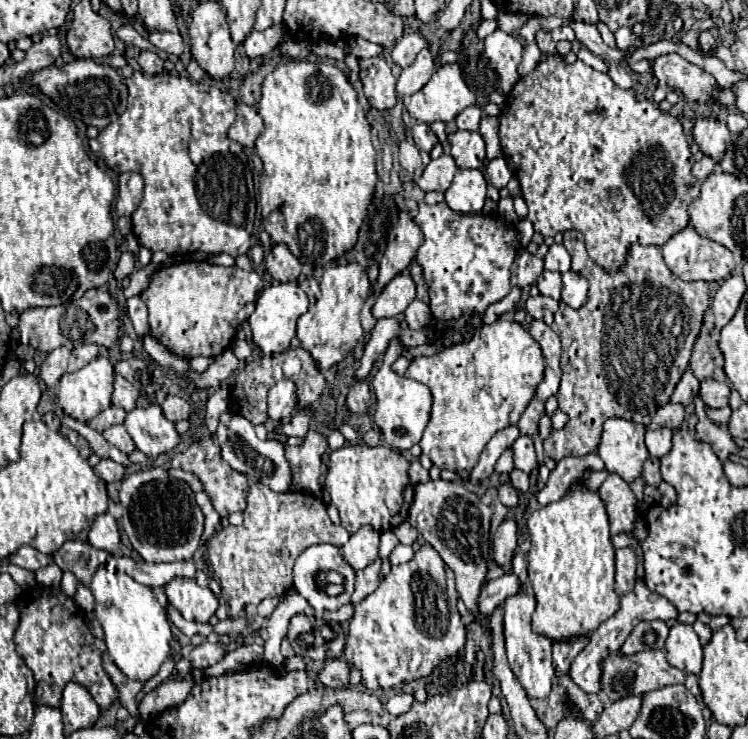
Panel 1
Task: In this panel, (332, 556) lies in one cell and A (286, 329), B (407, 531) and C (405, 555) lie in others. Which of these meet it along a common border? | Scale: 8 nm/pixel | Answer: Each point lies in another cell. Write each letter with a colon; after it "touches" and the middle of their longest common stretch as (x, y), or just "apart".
A: apart
B: apart
C: apart

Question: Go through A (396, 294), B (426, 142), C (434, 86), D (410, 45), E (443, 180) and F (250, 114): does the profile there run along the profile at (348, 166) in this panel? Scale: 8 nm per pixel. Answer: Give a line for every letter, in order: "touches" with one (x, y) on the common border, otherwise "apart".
A: apart
B: apart
C: apart
D: apart
E: apart
F: touches (263, 125)

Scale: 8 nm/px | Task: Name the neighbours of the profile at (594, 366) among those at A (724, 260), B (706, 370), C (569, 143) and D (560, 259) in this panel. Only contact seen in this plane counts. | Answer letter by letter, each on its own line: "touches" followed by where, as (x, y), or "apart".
A: touches (675, 275)
B: touches (692, 348)
C: touches (602, 267)
D: touches (569, 254)

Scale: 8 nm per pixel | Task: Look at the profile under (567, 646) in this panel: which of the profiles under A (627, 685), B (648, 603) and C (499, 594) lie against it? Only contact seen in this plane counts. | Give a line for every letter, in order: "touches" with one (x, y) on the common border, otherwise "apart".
A: apart
B: touches (577, 654)
C: apart

